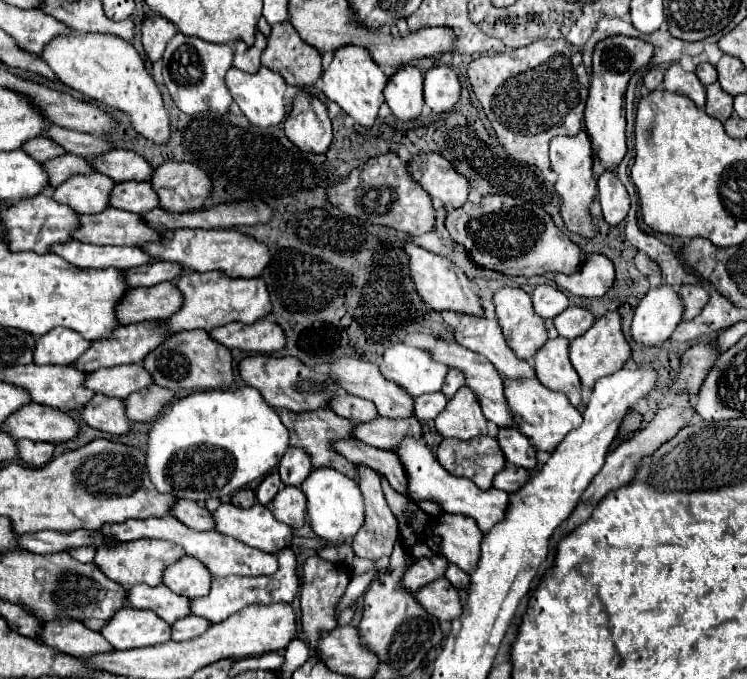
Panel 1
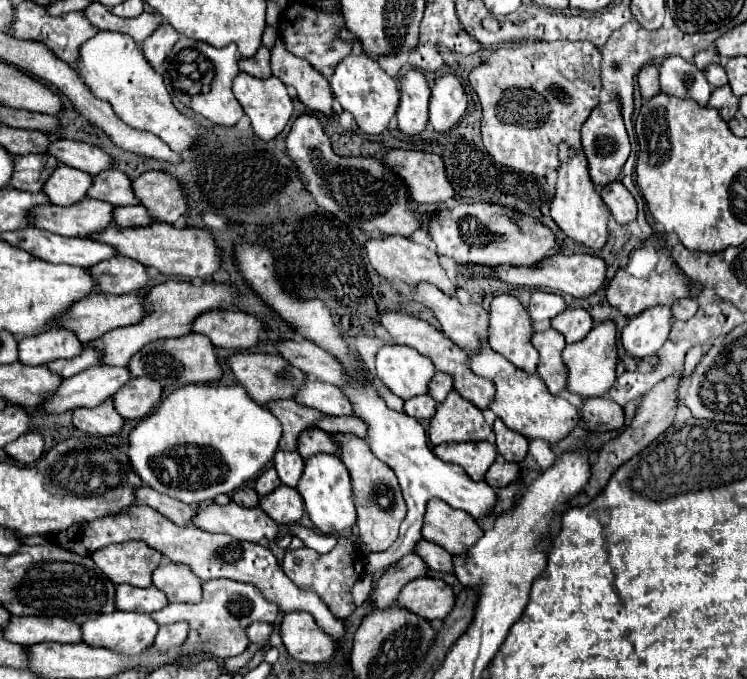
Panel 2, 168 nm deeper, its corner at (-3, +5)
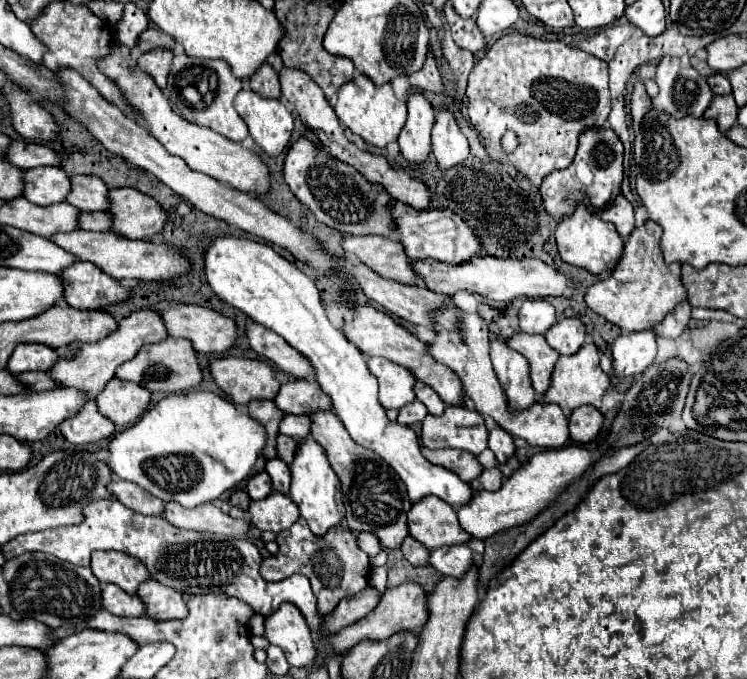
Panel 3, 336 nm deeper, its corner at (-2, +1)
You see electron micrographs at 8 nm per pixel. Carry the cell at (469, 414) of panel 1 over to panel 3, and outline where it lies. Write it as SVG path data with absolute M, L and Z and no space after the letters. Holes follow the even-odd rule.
M447 405L443 415L425 417L421 441L429 449L455 447L479 455L487 447L487 427L483 427L483 417L477 411Z

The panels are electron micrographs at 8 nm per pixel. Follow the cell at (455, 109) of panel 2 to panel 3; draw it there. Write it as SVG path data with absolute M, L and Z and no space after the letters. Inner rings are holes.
M439 109L431 133L433 155L439 163L439 169L453 167L467 159L469 143L467 137L459 131L455 115L449 109Z

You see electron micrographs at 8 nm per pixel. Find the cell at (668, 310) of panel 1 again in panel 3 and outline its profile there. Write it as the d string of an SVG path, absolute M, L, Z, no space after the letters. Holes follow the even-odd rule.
M655 329L621 333L613 345L613 369L615 377L633 377L643 373L657 355Z

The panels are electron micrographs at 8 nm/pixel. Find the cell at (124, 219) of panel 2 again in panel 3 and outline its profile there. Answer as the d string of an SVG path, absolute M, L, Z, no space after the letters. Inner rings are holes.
M109 211L83 213L79 225L81 225L81 229L87 229L87 231L109 231L113 221L111 221L111 213Z

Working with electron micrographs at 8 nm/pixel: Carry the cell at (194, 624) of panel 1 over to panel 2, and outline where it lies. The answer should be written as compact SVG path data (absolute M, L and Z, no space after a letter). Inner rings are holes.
M174 623L174 625L164 625L158 629L156 641L152 643L150 651L154 653L166 653L186 641L188 635L188 625L186 623Z

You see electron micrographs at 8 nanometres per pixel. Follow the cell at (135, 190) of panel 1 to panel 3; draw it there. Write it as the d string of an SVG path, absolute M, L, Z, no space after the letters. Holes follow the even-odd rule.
M95 175L71 177L71 193L67 197L71 205L81 211L109 211L109 187Z

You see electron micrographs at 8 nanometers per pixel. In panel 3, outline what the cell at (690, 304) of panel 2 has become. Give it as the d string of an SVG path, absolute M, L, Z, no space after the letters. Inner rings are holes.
M683 301L671 313L667 313L667 317L655 327L655 333L659 337L675 339L675 337L679 337L679 333L683 333L689 319L691 319L691 305L689 305L689 301Z

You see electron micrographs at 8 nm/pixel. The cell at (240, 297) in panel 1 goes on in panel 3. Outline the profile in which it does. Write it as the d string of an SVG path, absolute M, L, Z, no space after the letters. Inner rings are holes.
M139 309L139 311L133 311L129 317L121 319L119 329L97 343L71 343L71 345L59 347L57 349L59 363L55 363L49 371L55 377L55 381L59 381L63 387L87 389L87 393L95 397L115 377L115 369L137 355L141 345L161 343L167 337L169 333L167 333L161 313L155 309Z

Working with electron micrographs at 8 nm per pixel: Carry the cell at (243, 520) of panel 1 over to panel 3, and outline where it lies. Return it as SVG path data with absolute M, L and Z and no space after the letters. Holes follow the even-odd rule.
M169 501L163 517L181 529L217 533L217 535L225 535L225 537L245 537L251 529L251 525L247 521L233 519L231 515L223 513L219 507L215 507L211 503L199 505L195 509L187 509L187 507L175 505L175 501Z

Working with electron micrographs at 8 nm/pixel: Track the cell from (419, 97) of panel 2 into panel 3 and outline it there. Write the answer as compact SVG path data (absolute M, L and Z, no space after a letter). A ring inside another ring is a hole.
M409 93L409 117L399 135L401 153L411 163L423 163L431 153L431 127L435 123L435 109L423 93Z

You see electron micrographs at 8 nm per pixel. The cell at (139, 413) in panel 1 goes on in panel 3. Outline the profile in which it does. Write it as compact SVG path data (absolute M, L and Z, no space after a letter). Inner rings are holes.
M111 379L95 401L99 411L117 427L129 427L145 413L151 401L151 391L129 381Z

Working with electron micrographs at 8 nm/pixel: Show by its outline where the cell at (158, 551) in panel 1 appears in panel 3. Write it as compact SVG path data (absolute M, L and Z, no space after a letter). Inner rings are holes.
M95 551L91 555L91 569L101 583L119 585L129 595L135 595L139 583L149 579L143 561L119 551Z

